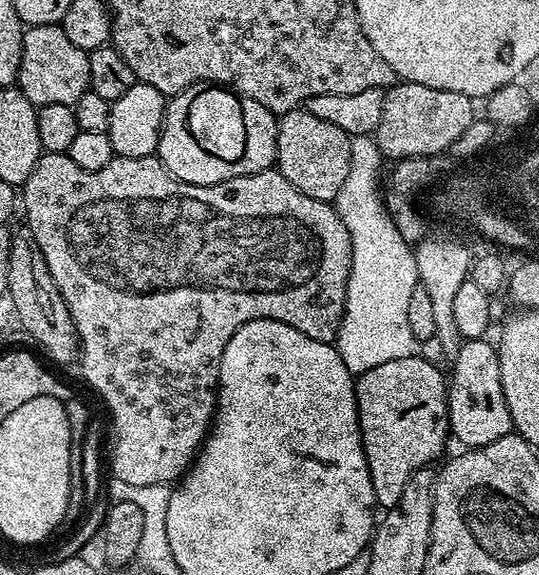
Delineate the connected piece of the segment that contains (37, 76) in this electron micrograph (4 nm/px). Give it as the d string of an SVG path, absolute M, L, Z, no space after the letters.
M33 24L25 27L18 87L32 104L75 105L82 93L89 91L89 74L88 52L74 46L74 42L66 38L60 24Z

